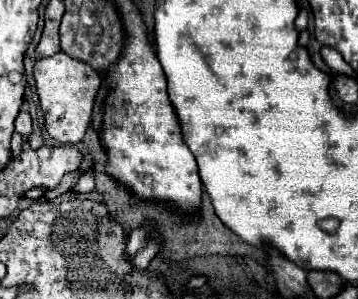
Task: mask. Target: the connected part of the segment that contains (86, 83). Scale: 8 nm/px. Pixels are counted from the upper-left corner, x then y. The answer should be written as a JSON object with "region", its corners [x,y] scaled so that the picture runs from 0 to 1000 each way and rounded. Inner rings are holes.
{"region":[[[176,171],[154,177],[148,191],[109,197],[92,224],[92,244],[98,244],[109,351],[126,378],[126,418],[137,452],[193,485],[232,472],[243,425],[254,411],[265,318],[282,291],[282,258],[249,217],[232,217],[232,204],[209,204],[204,191],[187,191]]]}

